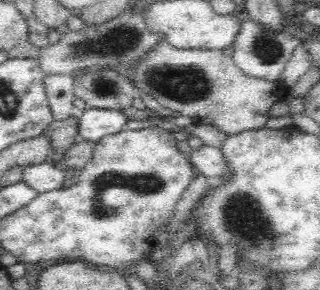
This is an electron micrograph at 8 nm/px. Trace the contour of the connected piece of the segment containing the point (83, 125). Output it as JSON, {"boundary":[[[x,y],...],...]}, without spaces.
{"boundary":[[[85,109],[81,112],[79,140],[93,143],[101,141],[109,135],[117,135],[126,129],[129,119],[123,110]]]}

